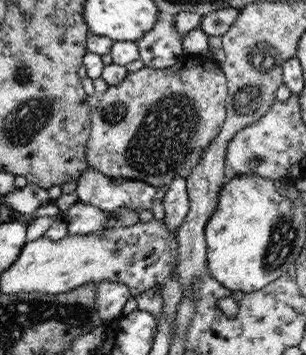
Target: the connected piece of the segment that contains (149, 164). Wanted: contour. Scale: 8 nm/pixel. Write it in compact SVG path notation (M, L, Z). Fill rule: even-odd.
M188 56L183 57L167 69L153 69L152 67L143 66L138 71L128 72L127 77L117 85L108 85L105 94L99 99L97 108L90 113L91 131L89 139L86 141L86 160L95 171L103 173L105 177L113 178L129 178L139 180L149 185L159 186L169 185L173 179L183 177L187 179L195 166L199 165L199 160L203 156L203 152L207 150L207 146L211 144L218 135L219 130L226 121L226 105L228 99L228 81L220 64L207 56Z

